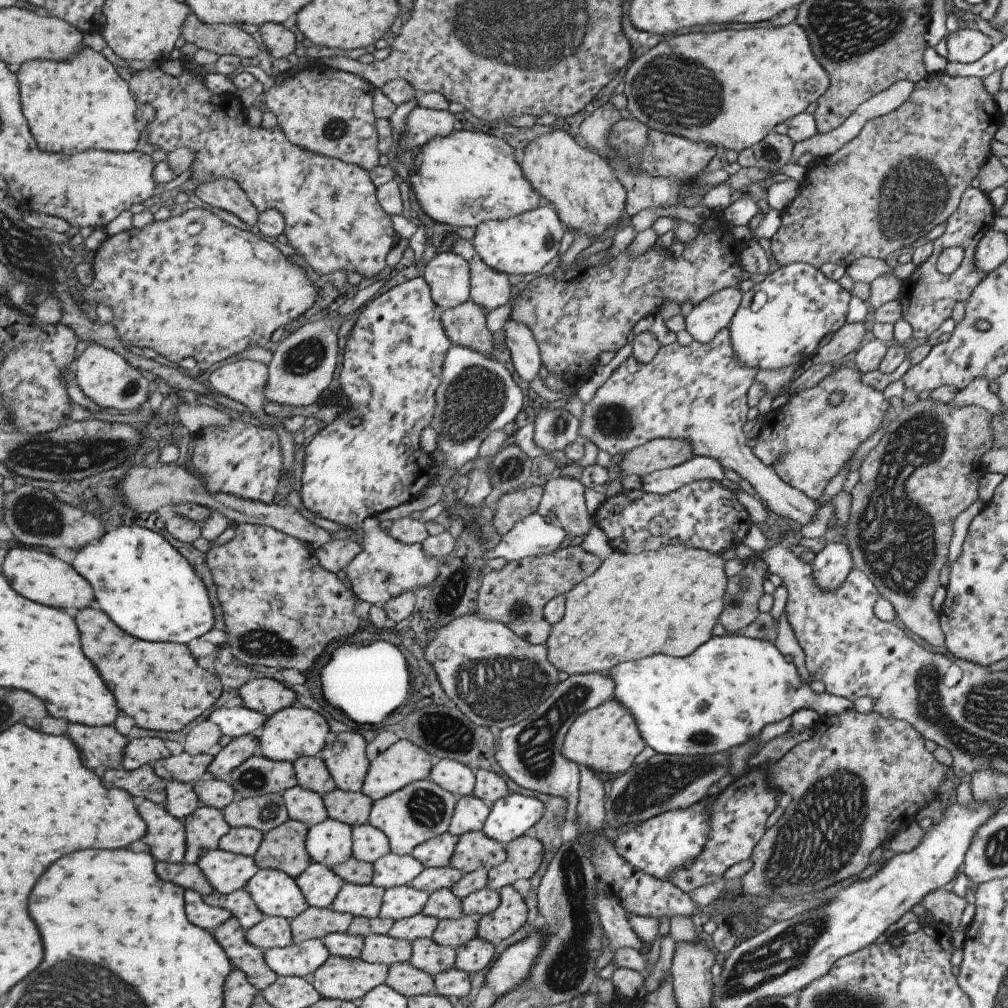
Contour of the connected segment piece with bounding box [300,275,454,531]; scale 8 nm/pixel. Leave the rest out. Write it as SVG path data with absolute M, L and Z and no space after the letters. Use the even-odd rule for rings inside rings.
M422 275L385 291L376 299L373 299L368 304L368 307L365 307L364 311L358 316L346 340L344 360L339 376L339 387L349 399L349 408L343 410L341 414L337 414L335 421L323 427L321 432L313 439L313 442L307 445L304 450L304 467L302 477L300 478L302 481L300 494L303 505L317 517L332 520L353 531L360 530L363 528L364 522L371 517L376 517L381 512L387 512L391 508L397 508L397 506L401 506L405 502L411 502L411 500L419 498L425 488L431 484L433 477L436 477L437 474L435 474L434 470L435 462L431 454L421 448L421 434L423 434L425 428L431 427L431 423L433 422L437 406L437 391L444 375L445 359L450 348L454 345L446 333L446 327L442 321L443 313L444 310L434 301L430 283ZM355 418L359 421L358 425L354 425L351 422Z

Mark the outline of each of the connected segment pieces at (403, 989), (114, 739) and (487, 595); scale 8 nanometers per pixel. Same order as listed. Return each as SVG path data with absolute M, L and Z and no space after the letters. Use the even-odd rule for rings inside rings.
M401 963L390 966L385 984L410 998L434 994L435 979L413 963Z
M70 723L67 734L77 744L83 756L83 762L87 762L87 766L91 766L91 768L105 766L106 769L119 769L122 766L126 746L130 744L127 735L119 734L114 725L89 726Z
M567 546L553 554L506 562L499 570L488 570L483 575L478 613L483 618L502 622L529 644L543 645L550 633L550 624L542 615L543 605L554 596L564 595L572 586L593 574L600 562L597 556L584 552L579 546Z

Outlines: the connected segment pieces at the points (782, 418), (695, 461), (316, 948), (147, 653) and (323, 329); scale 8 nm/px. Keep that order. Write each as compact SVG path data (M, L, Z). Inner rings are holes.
M840 366L810 389L793 394L783 410L764 418L752 453L761 464L770 466L785 484L800 490L812 501L823 499L823 490L841 465L868 436L871 436L889 406L882 392L859 382L861 373L853 366ZM835 390L845 392L838 406L829 406L827 397Z
M691 455L677 466L651 471L640 478L641 490L656 495L666 495L683 485L703 479L719 483L723 479L723 471L715 459Z
M309 939L291 946L275 947L265 951L267 964L279 977L311 978L311 975L330 960L323 939Z
M95 608L81 610L77 618L87 658L99 666L103 678L107 678L107 686L115 690L119 706L137 722L137 727L179 732L221 698L222 680L201 668L187 646L133 638L115 626L105 612Z
M337 316L331 320L320 320L301 326L291 333L274 352L269 364L270 379L266 388L268 400L289 406L309 406L317 402L323 392L331 386L337 368Z

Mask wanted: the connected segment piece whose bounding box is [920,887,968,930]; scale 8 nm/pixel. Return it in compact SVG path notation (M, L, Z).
M942 887L929 891L920 903L934 917L935 922L948 926L952 930L959 928L961 912L968 904L965 897L959 897L951 890L947 891Z

